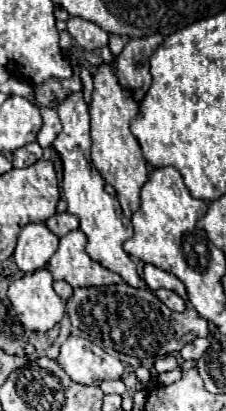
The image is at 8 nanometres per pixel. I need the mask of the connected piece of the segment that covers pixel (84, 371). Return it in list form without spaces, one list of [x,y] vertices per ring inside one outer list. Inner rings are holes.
[[[69,336],[65,340],[57,364],[79,384],[97,384],[107,378],[117,380],[123,374],[123,366],[117,358],[81,336]]]

